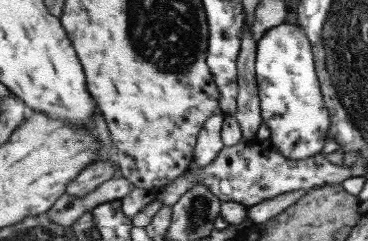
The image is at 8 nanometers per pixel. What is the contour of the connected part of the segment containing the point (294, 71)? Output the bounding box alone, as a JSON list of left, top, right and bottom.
[256,23,333,159]

